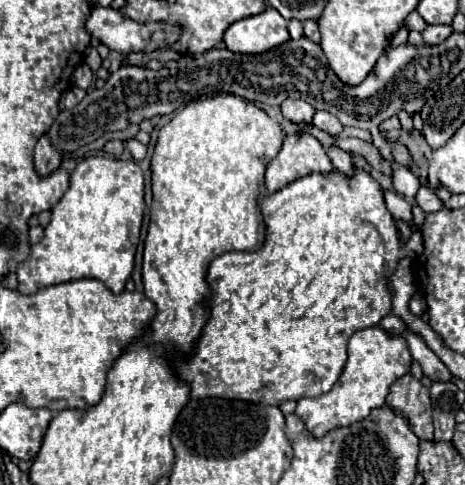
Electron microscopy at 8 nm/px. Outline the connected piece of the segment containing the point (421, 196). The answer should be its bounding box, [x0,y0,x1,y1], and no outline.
[416,186,444,212]

